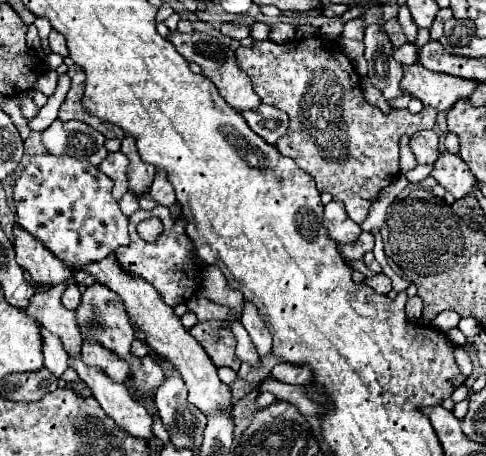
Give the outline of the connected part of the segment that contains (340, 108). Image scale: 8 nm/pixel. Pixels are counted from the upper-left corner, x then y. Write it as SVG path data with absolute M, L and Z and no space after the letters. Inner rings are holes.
M296 38L296 40L284 42L284 44L276 44L276 42L272 42L272 40L264 40L264 42L254 42L254 46L240 46L240 48L236 50L236 56L238 56L240 68L250 76L252 86L254 86L254 92L262 98L262 102L264 102L264 104L272 104L272 106L276 106L278 110L282 110L282 112L286 112L286 114L290 116L290 132L286 132L286 136L282 136L282 140L278 140L278 144L276 144L278 152L280 152L282 156L292 158L304 172L308 172L308 174L316 180L316 186L318 186L320 192L328 192L328 194L332 194L334 200L342 202L342 204L346 206L350 218L352 218L356 224L362 224L362 222L366 220L368 210L370 210L370 206L374 204L374 200L378 198L380 190L386 188L386 186L398 176L398 170L400 170L400 168L398 168L398 142L400 142L402 134L412 136L412 134L416 134L416 132L420 132L420 130L434 128L434 120L436 120L436 114L438 114L438 112L434 112L434 108L430 108L430 106L426 106L420 114L410 114L408 110L394 110L390 116L384 116L378 106L370 106L370 104L364 100L364 96L362 96L362 90L360 90L360 76L358 76L354 64L348 60L348 56L342 52L342 48L340 48L334 40L328 40L328 38L308 38L308 40Z

